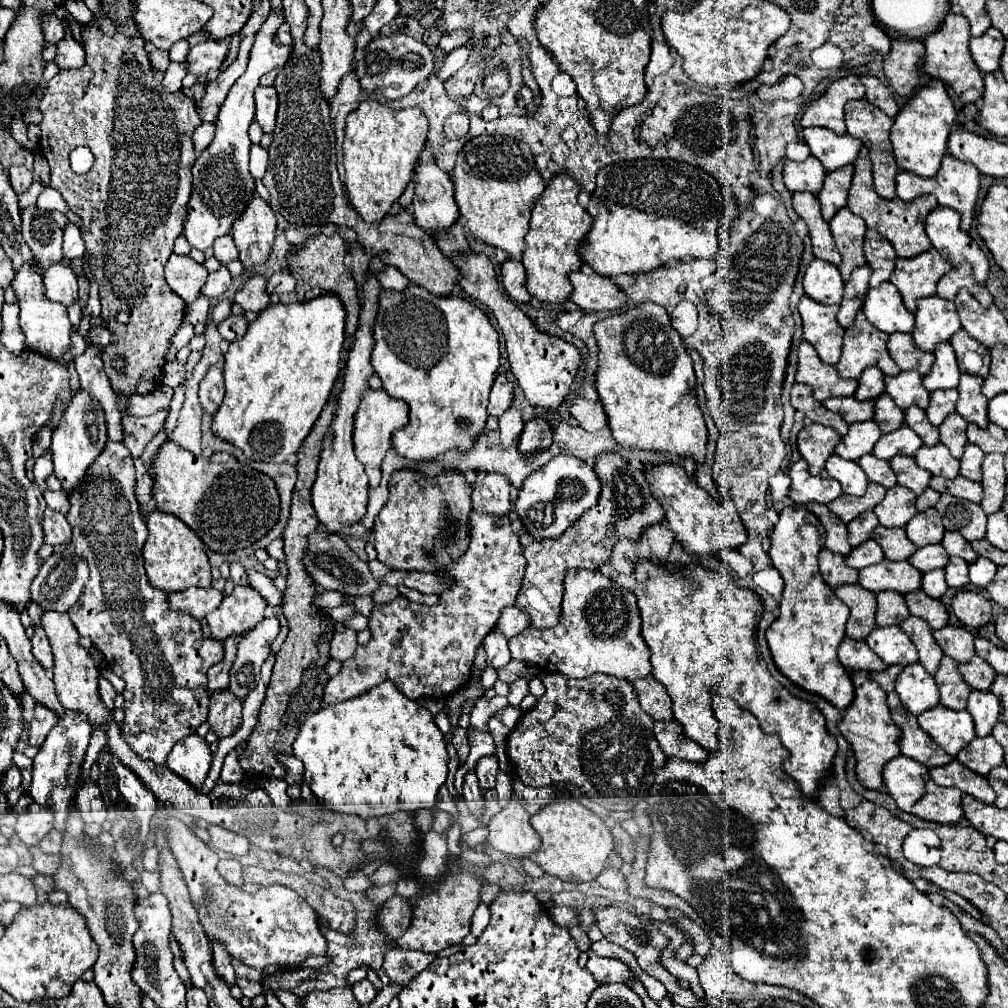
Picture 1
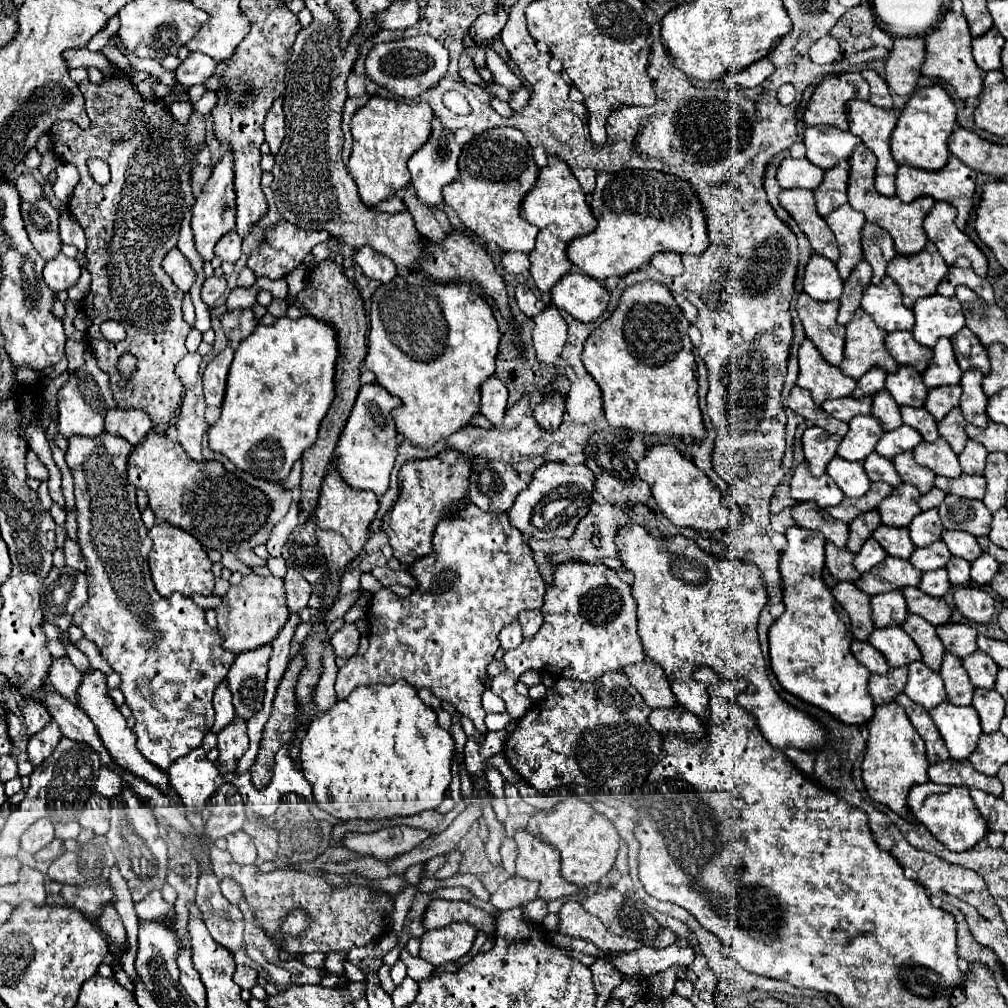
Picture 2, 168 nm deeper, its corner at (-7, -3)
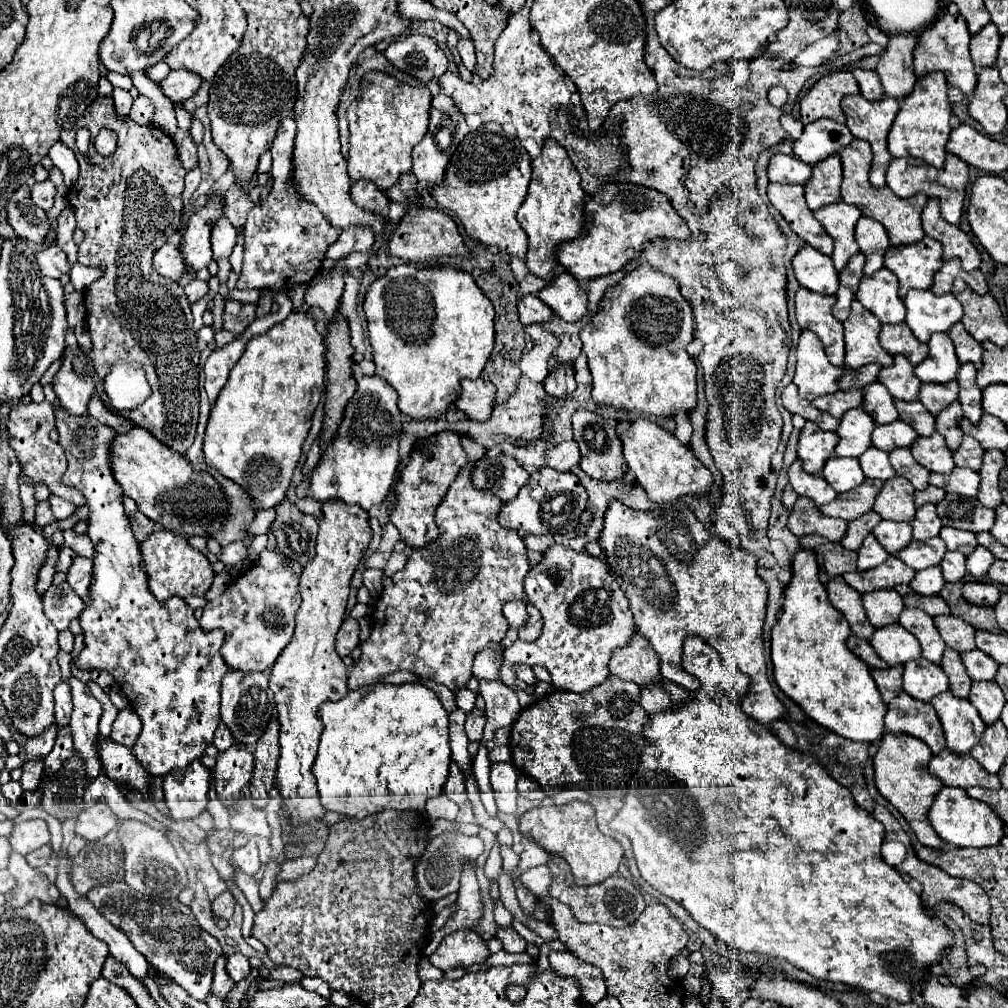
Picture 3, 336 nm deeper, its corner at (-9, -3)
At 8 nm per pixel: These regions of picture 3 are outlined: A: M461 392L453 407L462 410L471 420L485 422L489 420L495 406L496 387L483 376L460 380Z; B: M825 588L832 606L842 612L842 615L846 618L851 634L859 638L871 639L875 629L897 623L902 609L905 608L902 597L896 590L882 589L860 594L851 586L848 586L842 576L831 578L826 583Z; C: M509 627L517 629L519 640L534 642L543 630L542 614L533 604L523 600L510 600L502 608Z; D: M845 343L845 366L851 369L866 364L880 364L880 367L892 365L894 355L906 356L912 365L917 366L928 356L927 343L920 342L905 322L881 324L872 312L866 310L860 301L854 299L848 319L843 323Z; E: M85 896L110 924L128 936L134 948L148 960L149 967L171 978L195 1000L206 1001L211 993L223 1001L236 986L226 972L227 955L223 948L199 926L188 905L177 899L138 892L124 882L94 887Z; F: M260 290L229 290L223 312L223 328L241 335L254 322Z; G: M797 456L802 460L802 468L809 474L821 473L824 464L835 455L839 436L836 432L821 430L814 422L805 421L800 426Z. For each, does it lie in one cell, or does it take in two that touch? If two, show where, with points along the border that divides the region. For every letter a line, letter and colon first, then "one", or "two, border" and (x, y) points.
A: one
B: two, border (861, 594), (860, 598), (866, 617), (874, 629)
C: two, border (527, 603), (526, 612), (528, 616), (521, 626), (516, 628)
D: two, border (881, 324), (877, 336), (878, 341), (892, 357)
E: two, border (223, 954), (215, 961), (213, 967), (211, 992)
F: two, border (228, 299), (242, 301), (256, 304)
G: one

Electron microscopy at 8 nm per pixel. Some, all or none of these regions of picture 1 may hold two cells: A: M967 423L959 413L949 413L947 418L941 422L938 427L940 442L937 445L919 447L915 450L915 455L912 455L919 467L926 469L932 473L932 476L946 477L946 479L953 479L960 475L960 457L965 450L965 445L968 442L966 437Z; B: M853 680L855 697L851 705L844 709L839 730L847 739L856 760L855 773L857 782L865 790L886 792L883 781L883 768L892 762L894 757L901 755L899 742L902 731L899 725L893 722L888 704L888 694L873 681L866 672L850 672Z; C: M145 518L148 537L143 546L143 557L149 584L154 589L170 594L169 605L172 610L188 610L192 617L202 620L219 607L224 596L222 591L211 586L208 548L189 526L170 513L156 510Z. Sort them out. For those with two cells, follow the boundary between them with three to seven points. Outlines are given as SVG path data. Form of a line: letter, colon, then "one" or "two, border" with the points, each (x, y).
A: two, border (939, 442), (949, 451), (958, 460)
B: one
C: two, border (210, 586), (192, 585), (183, 590), (173, 591), (170, 594)

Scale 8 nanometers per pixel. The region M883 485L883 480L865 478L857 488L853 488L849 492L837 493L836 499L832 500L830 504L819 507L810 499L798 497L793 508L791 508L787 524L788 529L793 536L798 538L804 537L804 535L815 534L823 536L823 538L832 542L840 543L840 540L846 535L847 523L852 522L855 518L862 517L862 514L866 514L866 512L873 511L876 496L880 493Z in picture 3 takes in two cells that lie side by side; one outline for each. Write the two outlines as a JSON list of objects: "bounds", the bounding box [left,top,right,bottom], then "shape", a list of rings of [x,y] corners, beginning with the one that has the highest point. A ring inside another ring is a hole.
[{"bounds":[819,478,883,523],"shape":[[[865,478],[862,484],[849,492],[837,493],[830,504],[819,506],[823,516],[838,518],[850,523],[862,514],[873,511],[876,496],[880,493],[883,480]]]},{"bounds":[788,497,847,542],"shape":[[[798,497],[791,508],[788,529],[798,538],[815,534],[832,542],[839,542],[846,535],[847,522],[822,515],[812,500]]]}]

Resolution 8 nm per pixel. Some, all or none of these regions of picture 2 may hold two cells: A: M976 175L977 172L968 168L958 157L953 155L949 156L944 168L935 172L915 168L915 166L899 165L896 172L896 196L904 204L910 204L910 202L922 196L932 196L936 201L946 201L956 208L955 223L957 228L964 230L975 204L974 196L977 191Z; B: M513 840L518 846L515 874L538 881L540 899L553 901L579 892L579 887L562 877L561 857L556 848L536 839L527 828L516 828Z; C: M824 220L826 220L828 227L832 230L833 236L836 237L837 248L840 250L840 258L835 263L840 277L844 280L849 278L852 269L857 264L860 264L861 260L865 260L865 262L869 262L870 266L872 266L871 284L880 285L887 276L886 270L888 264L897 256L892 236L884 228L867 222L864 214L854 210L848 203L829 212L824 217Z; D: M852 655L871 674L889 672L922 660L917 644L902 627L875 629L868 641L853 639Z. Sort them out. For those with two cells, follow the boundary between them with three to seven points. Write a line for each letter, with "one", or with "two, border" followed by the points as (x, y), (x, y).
A: one
B: one
C: two, border (867, 222), (861, 229), (861, 247), (864, 259)
D: two, border (866, 641), (883, 656), (890, 668)

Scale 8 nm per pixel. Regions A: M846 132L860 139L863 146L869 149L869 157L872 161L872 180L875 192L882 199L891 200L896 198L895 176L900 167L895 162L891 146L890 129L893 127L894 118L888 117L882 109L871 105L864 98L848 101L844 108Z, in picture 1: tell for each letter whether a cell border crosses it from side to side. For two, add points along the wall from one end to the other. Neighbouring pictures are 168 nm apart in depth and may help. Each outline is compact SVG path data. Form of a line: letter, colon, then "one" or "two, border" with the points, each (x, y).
A: one

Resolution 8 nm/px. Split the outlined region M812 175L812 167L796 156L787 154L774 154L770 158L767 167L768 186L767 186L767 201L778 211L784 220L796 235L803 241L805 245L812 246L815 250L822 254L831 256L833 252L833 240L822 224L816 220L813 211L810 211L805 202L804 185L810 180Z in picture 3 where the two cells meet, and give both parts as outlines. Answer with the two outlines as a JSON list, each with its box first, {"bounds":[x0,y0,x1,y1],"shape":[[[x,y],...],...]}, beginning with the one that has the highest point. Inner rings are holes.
[{"bounds":[767,154,812,185],"shape":[[[774,154],[767,167],[769,183],[806,185],[812,175],[812,167],[796,156]]]},{"bounds":[767,183,833,256],"shape":[[[768,183],[767,201],[805,245],[831,256],[833,240],[805,202],[804,185]]]}]

